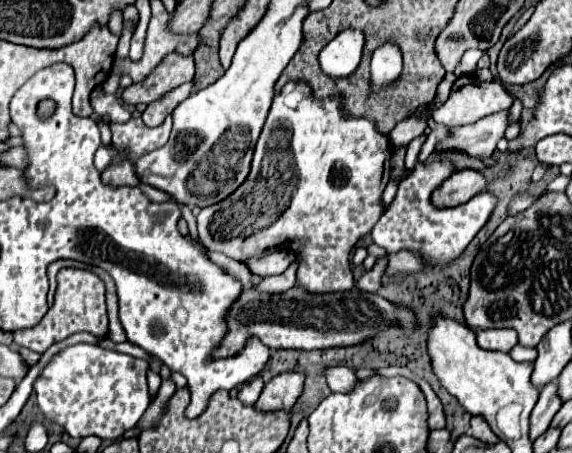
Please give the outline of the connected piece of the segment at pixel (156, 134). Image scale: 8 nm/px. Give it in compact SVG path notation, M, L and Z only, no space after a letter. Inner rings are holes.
M166 116L166 120L156 128L146 128L146 124L142 124L142 118L110 126L114 146L126 148L130 152L130 160L136 160L146 152L162 148L170 136L170 128L172 128L172 116Z

